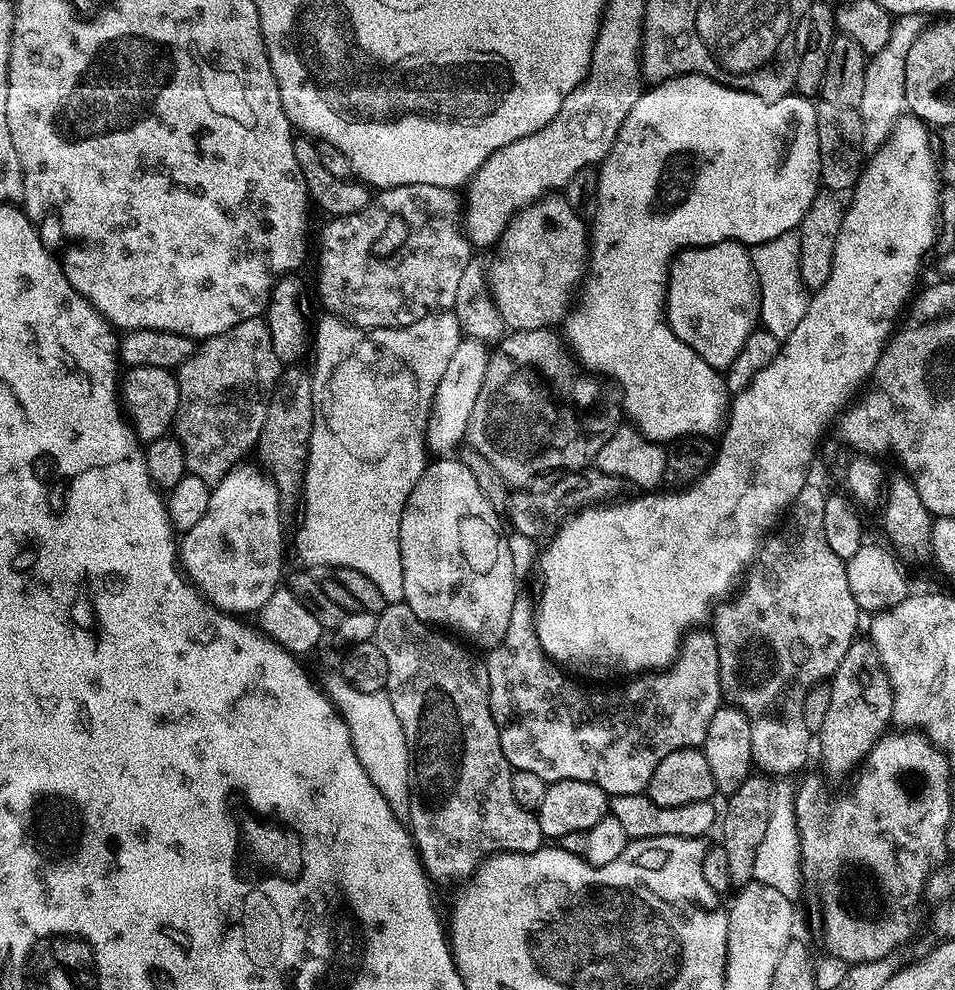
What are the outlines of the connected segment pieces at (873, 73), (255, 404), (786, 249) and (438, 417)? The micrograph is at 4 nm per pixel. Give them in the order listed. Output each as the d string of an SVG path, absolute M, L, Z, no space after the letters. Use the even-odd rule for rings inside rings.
M918 14L895 17L890 42L867 61L864 69L862 102L859 106L862 118L862 146L865 153L877 152L890 138L899 116L905 115L906 54L910 54L910 46L914 46L914 38L918 38L918 34L925 27L925 17Z
M258 316L238 322L238 326L222 334L208 337L197 347L195 354L182 362L176 372L180 397L174 432L183 443L191 475L202 478L209 486L215 485L216 481L247 457L244 455L251 448L253 451L259 445L262 422L266 422L266 406L281 371L282 361L278 354L274 354L274 342L270 342L267 319Z
M795 231L778 234L778 238L770 238L770 242L751 245L750 251L760 298L759 323L763 331L774 334L774 338L783 342L794 330L794 326L802 322L802 314L806 314L808 309L809 297L798 270L799 235Z
M462 338L458 342L458 350L454 350L442 373L442 382L438 382L436 387L436 399L432 401L432 418L428 421L429 453L454 452L467 437L470 414L474 410L474 402L478 402L478 390L482 390L489 359L490 348L485 341Z

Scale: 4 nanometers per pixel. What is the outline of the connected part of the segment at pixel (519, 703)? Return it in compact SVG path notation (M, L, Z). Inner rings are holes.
M517 602L510 614L506 638L487 653L490 682L490 710L498 726L502 754L513 770L530 770L546 781L577 780L598 786L609 797L638 794L647 789L658 762L666 754L683 748L700 748L706 739L710 718L722 707L722 689L718 670L718 642L711 631L693 630L680 645L680 653L671 665L655 674L644 674L627 681L625 688L609 692L587 692L579 688L559 667L553 666L540 649L536 637L534 612L524 602Z

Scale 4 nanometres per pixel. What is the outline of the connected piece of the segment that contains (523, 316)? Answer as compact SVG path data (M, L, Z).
M545 198L529 208L524 208L508 223L499 241L500 253L490 264L492 297L502 314L504 325L511 331L536 330L555 327L569 315L568 295L576 283L583 281L590 264L590 232L583 215L569 206L564 198Z

